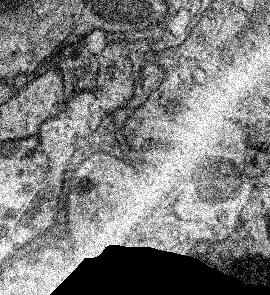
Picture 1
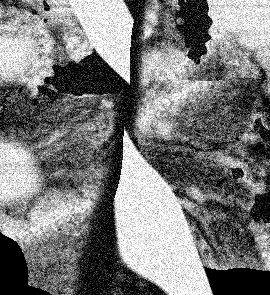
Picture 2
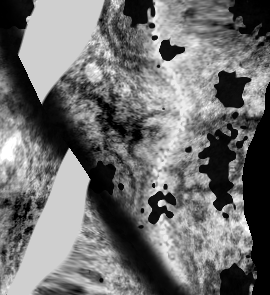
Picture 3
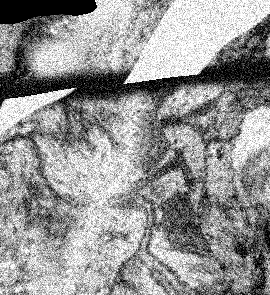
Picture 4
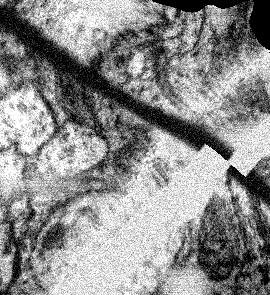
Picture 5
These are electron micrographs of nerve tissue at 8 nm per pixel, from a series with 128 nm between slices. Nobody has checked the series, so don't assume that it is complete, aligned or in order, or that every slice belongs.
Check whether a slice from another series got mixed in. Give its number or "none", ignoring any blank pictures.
2

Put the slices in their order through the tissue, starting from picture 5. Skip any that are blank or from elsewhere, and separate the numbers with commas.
5, 4, 1, 3

